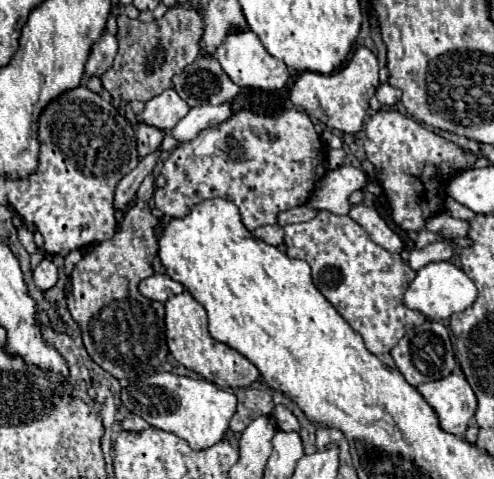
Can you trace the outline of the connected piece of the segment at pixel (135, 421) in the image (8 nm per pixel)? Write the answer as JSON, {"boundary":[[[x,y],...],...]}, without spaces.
{"boundary":[[[128,414],[122,422],[120,422],[120,428],[122,430],[128,430],[128,432],[140,432],[140,430],[144,430],[144,428],[148,428],[150,424],[148,422],[144,422],[140,416],[136,416],[136,414]]]}

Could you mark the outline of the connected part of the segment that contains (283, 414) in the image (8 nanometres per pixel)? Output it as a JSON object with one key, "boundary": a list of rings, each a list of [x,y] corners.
{"boundary":[[[276,406],[274,408],[274,418],[276,418],[280,430],[284,430],[284,432],[300,432],[300,424],[298,424],[298,420],[294,418],[294,414],[288,408]]]}

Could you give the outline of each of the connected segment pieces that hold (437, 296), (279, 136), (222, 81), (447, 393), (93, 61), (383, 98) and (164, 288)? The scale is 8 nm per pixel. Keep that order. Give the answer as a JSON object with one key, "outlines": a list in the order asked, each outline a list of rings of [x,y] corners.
{"outlines":[[[[432,262],[418,270],[414,282],[408,286],[404,294],[404,306],[410,310],[416,310],[424,314],[426,320],[448,320],[452,314],[466,310],[474,300],[478,292],[474,282],[452,262]]],[[[284,108],[272,116],[256,114],[252,110],[240,110],[230,120],[202,130],[194,140],[180,144],[172,150],[162,166],[162,176],[166,178],[166,186],[158,188],[154,194],[156,206],[166,216],[184,216],[188,210],[200,200],[208,198],[228,198],[240,208],[242,222],[248,230],[254,230],[264,224],[276,224],[276,216],[288,208],[302,206],[314,182],[326,172],[324,166],[324,144],[314,130],[314,124],[306,112]]],[[[198,56],[172,78],[172,88],[188,106],[224,104],[238,94],[238,86],[226,76],[214,56]]],[[[450,374],[442,380],[420,384],[418,392],[434,408],[442,430],[456,436],[462,436],[466,432],[468,422],[476,414],[478,402],[464,376]]],[[[108,30],[102,32],[100,40],[94,42],[90,50],[90,58],[86,62],[86,76],[100,76],[100,72],[106,72],[112,66],[112,60],[116,56],[116,36]]],[[[382,84],[376,90],[376,98],[382,106],[394,106],[398,102],[398,90],[392,88],[390,84]]],[[[154,274],[138,284],[138,290],[142,296],[156,300],[156,302],[166,302],[172,294],[180,294],[184,290],[182,284],[174,282],[168,274]]]]}

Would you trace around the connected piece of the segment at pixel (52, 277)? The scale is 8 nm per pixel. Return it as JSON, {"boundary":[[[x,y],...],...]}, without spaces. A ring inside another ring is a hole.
{"boundary":[[[42,260],[36,270],[34,270],[34,284],[40,288],[40,290],[50,290],[54,284],[58,282],[58,270],[54,266],[52,260]]]}

